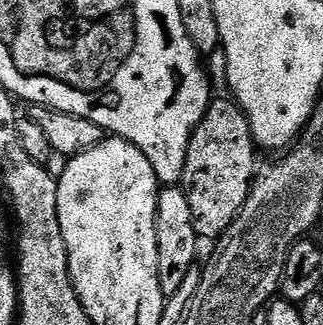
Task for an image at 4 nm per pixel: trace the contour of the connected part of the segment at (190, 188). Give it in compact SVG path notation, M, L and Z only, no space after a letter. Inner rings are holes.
M217 97L208 105L207 112L204 113L202 120L196 126L196 131L192 134L186 152L182 189L184 195L190 200L190 212L194 212L194 225L196 225L197 235L201 239L213 238L216 240L228 231L230 224L234 224L234 220L242 212L258 173L258 165L256 166L258 147L252 138L248 118L235 101L225 98Z

